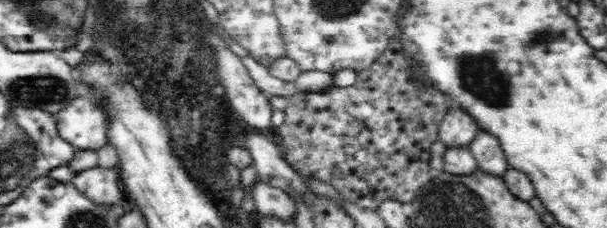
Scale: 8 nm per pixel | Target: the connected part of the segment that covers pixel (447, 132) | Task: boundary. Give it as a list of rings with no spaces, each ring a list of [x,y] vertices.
[[[450,103],[438,129],[438,138],[447,148],[468,147],[479,135],[477,122],[461,107]]]

